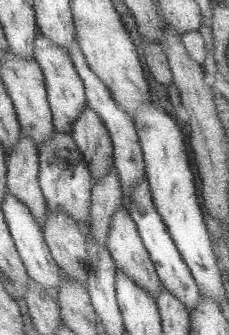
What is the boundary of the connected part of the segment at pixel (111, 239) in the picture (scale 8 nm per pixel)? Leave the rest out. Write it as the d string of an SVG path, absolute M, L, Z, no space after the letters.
M124 203L117 210L116 217L114 217L108 235L108 249L116 261L118 272L125 272L129 278L133 279L133 282L141 285L145 292L153 294L155 299L159 298L161 290L163 290L163 283L158 275L156 263L153 263L151 259L149 250L144 244L144 239L141 237L132 214L129 209L124 209Z

